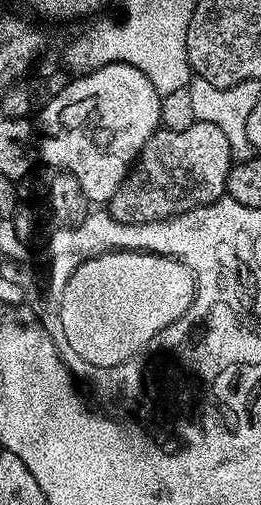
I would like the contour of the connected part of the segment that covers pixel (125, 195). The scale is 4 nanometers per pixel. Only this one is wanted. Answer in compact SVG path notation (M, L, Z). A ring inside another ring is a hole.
M197 120L187 130L161 127L145 142L131 171L107 202L106 211L123 224L157 224L179 212L212 204L225 195L226 178L233 163L226 135L210 122Z

